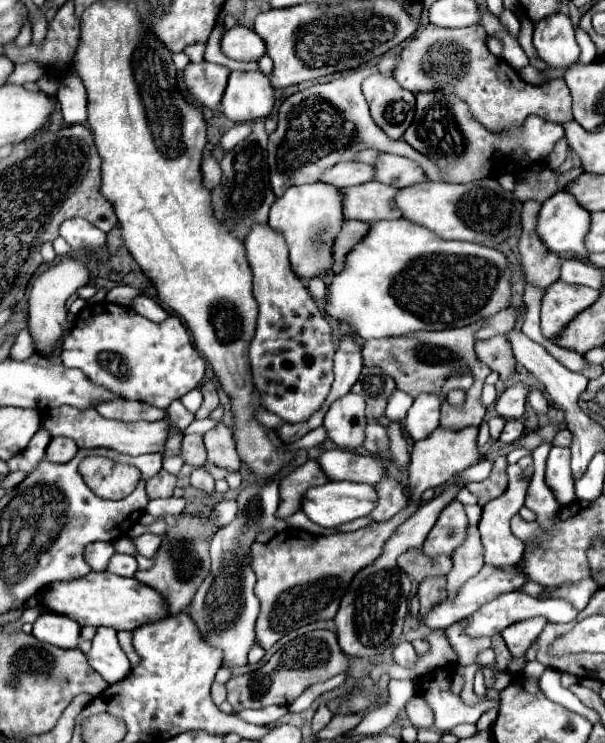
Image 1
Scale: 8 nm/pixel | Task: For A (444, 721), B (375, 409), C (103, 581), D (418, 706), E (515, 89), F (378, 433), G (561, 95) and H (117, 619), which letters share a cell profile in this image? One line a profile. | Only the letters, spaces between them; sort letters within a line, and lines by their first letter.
A
B
C H
D
E G
F

